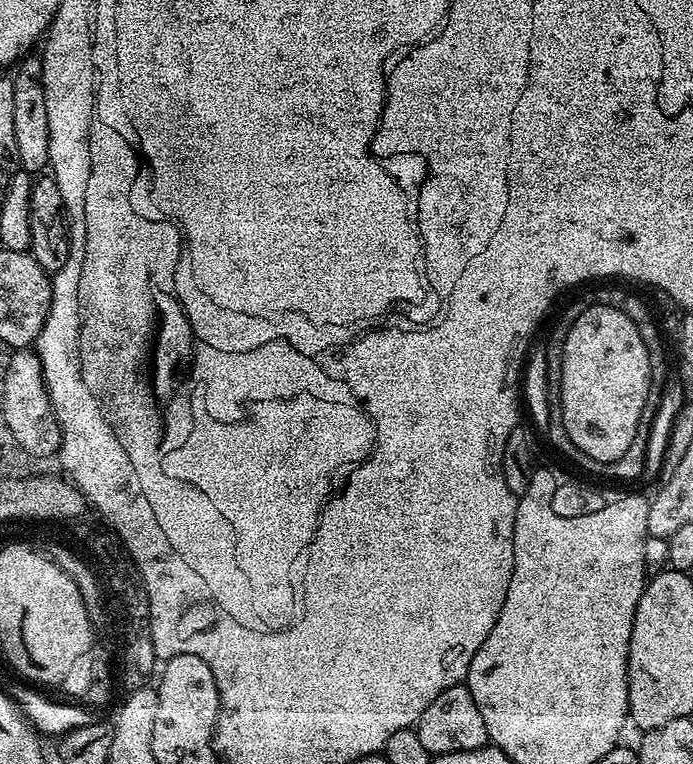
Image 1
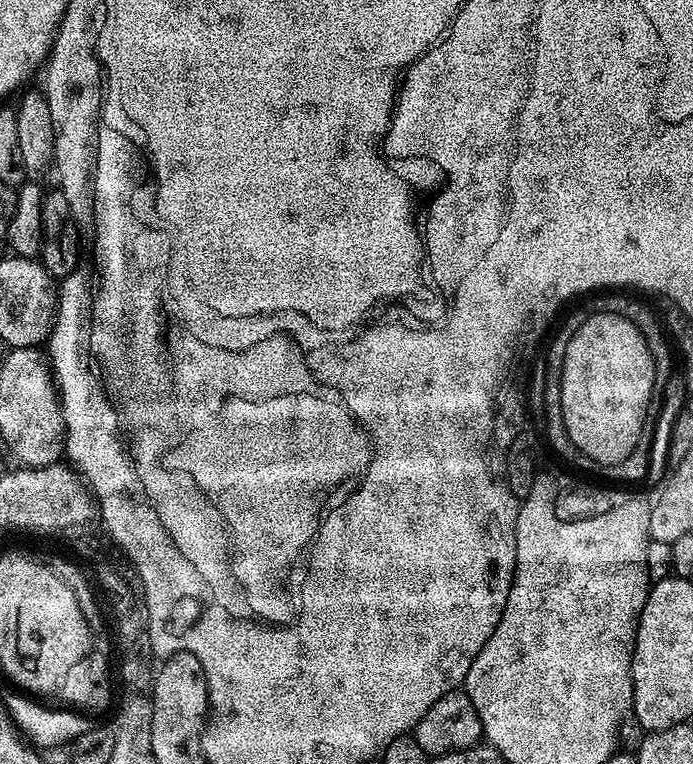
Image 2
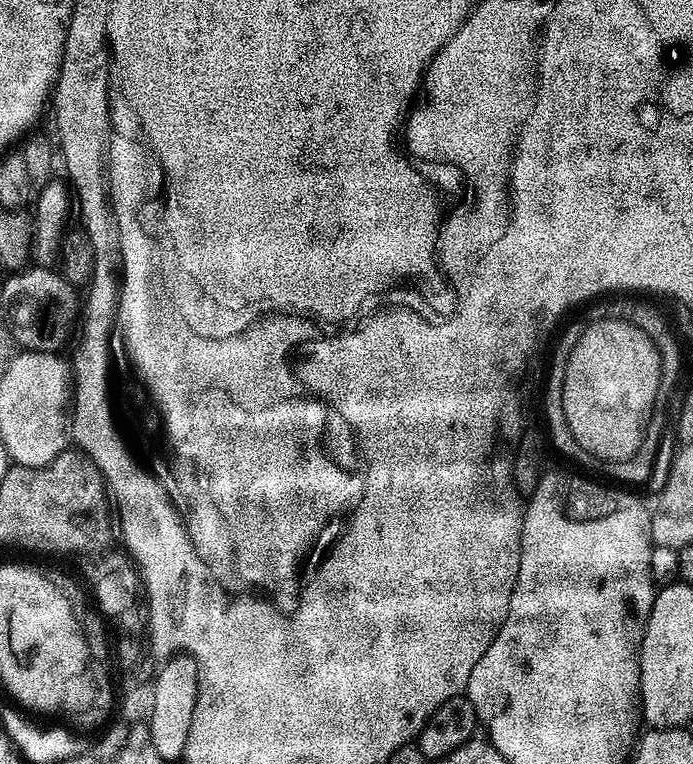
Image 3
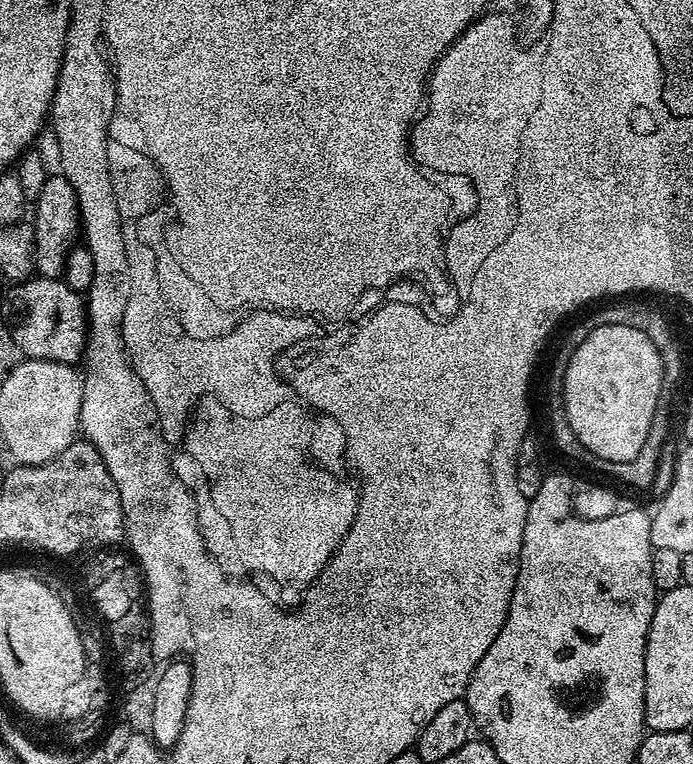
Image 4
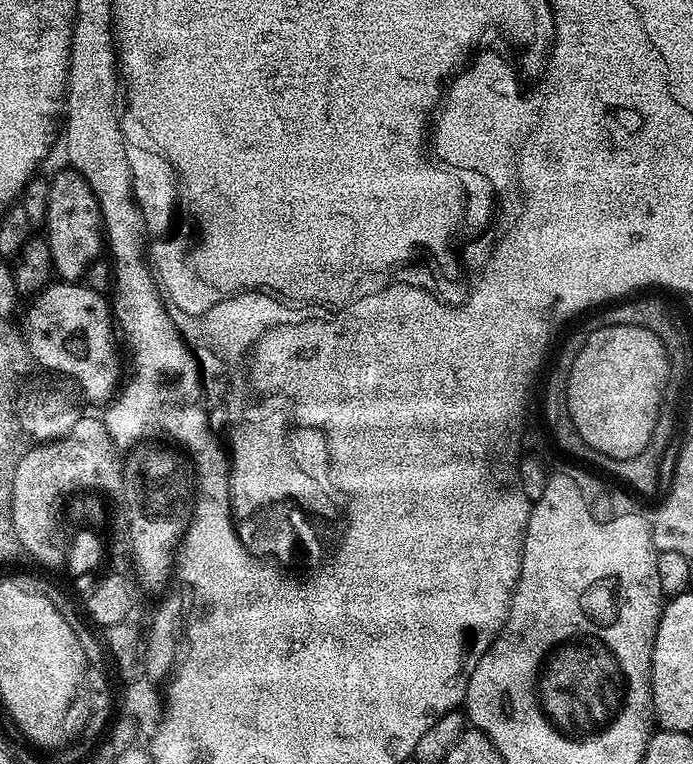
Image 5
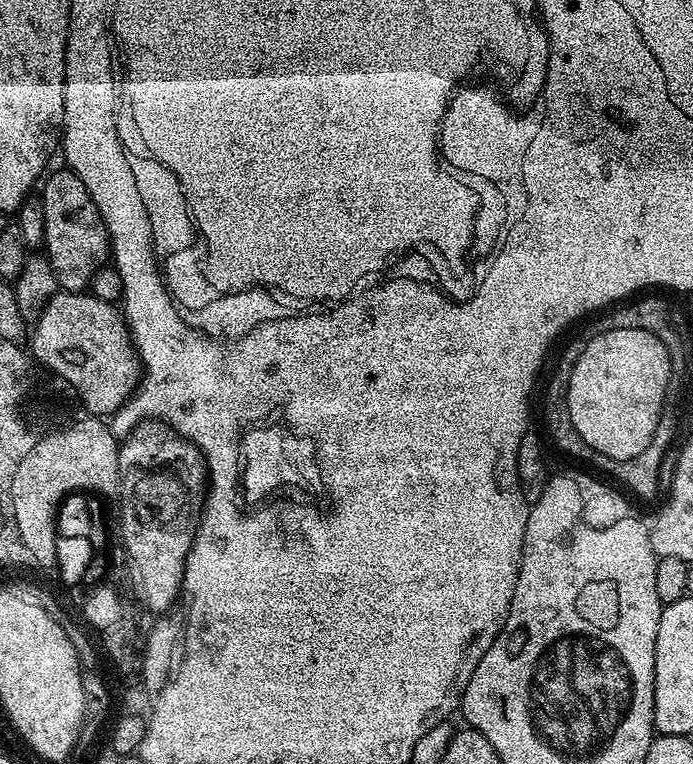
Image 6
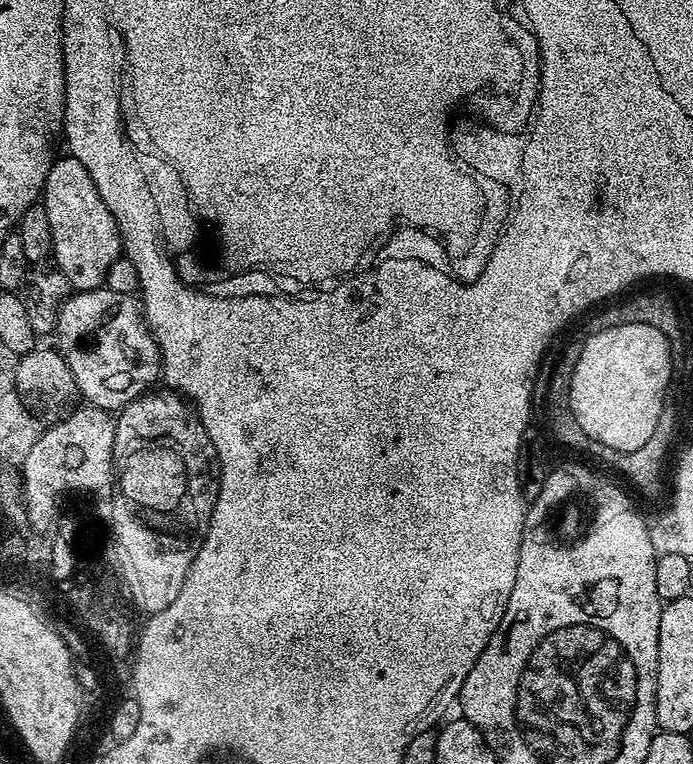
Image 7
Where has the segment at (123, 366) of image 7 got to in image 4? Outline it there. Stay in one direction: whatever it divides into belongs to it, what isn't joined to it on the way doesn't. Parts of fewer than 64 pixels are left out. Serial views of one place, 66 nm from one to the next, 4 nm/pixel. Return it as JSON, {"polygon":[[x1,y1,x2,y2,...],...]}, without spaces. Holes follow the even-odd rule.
{"polygon":[[39,274,9,288,12,289,8,292,6,323,21,353,33,360,79,365,90,335,85,297,65,284,63,279]]}

